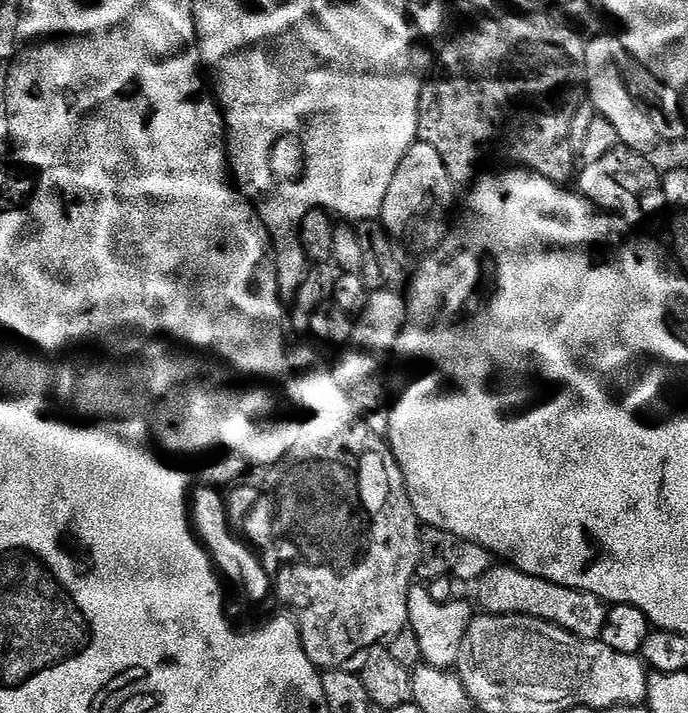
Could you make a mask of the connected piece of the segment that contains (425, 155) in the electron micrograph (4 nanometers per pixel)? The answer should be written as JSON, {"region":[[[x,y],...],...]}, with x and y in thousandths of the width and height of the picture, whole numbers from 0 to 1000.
{"region":[[[606,195],[596,210],[590,210],[590,222],[578,227],[567,266],[561,266],[561,283],[555,283],[552,309],[571,344],[603,362],[638,349],[641,337],[651,328],[651,302],[657,297],[663,269],[664,259],[658,258],[654,244],[648,244],[648,227],[642,227],[637,210]]]}

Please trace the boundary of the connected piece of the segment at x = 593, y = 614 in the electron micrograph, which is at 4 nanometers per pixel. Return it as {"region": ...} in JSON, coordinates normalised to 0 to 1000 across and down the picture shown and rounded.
{"region":[[[715,794],[695,815],[698,847],[717,864],[775,864],[810,875],[831,892],[847,898],[872,898],[881,878],[885,849],[863,833],[824,825],[798,813],[765,805],[743,794]]]}

